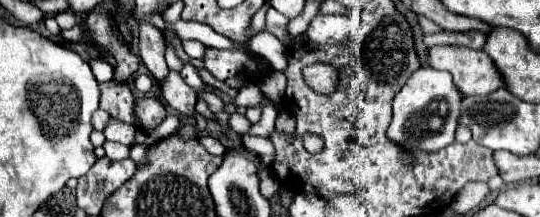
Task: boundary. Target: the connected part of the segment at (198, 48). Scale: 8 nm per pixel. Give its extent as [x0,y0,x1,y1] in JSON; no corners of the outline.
[183,41,205,59]

